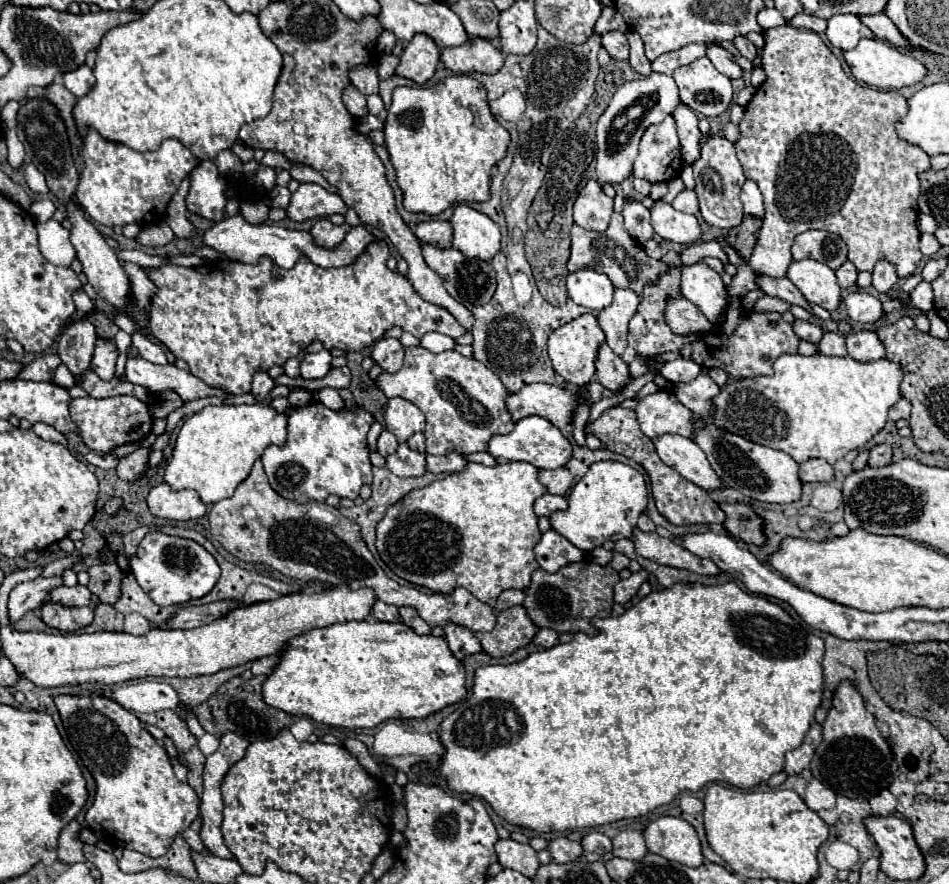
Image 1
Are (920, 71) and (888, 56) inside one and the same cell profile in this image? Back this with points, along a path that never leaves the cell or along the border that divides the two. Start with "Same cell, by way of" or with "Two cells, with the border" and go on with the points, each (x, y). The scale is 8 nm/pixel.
Same cell, by way of (904, 69)

